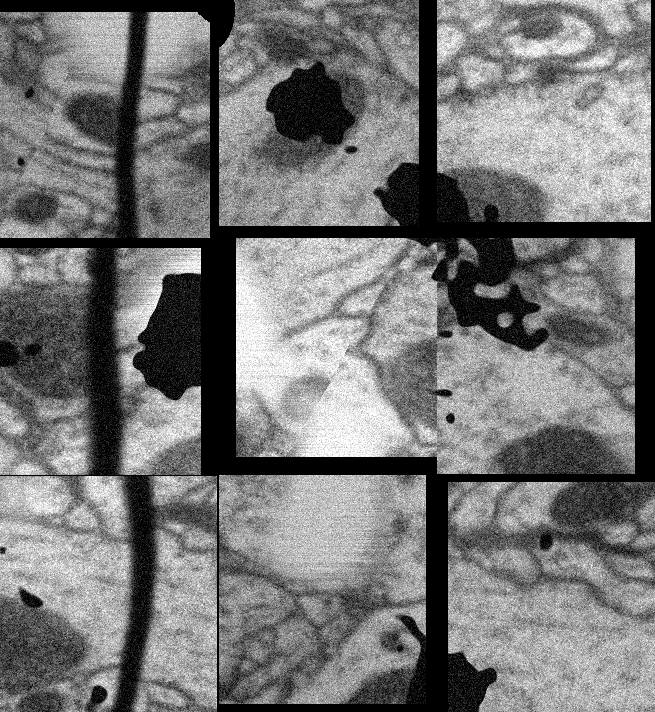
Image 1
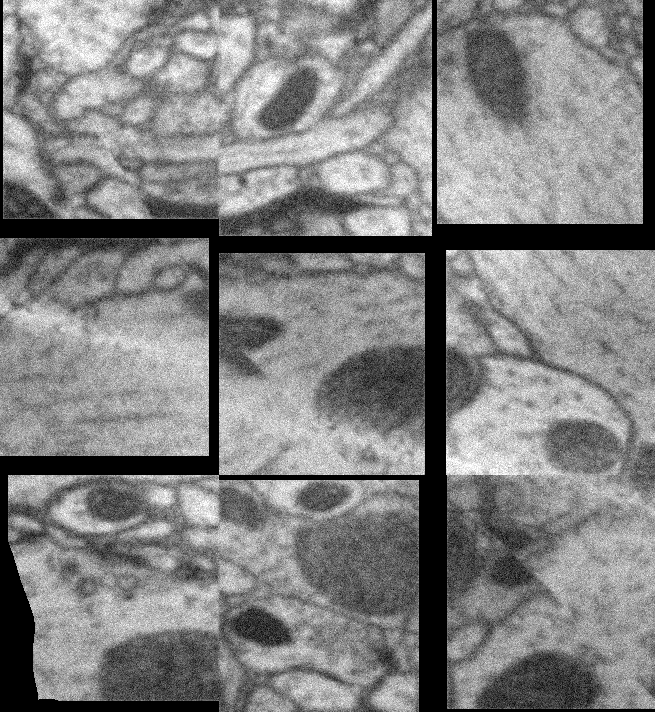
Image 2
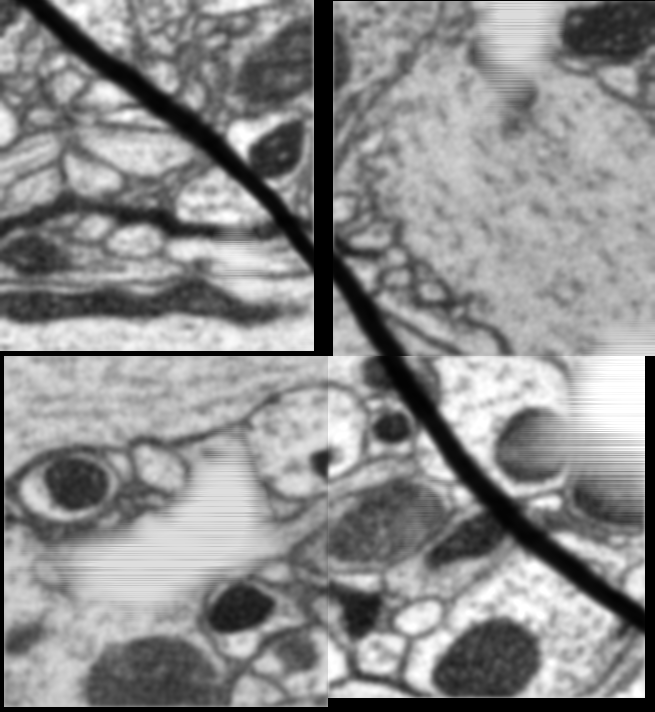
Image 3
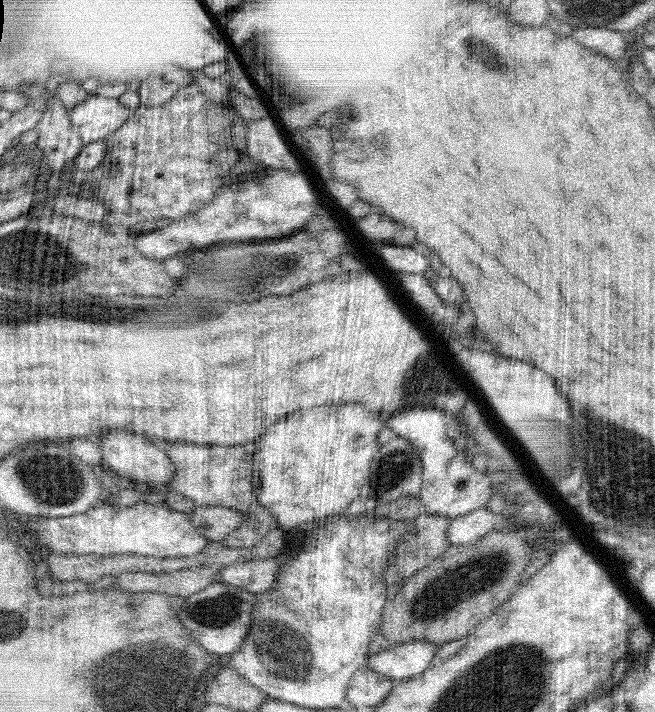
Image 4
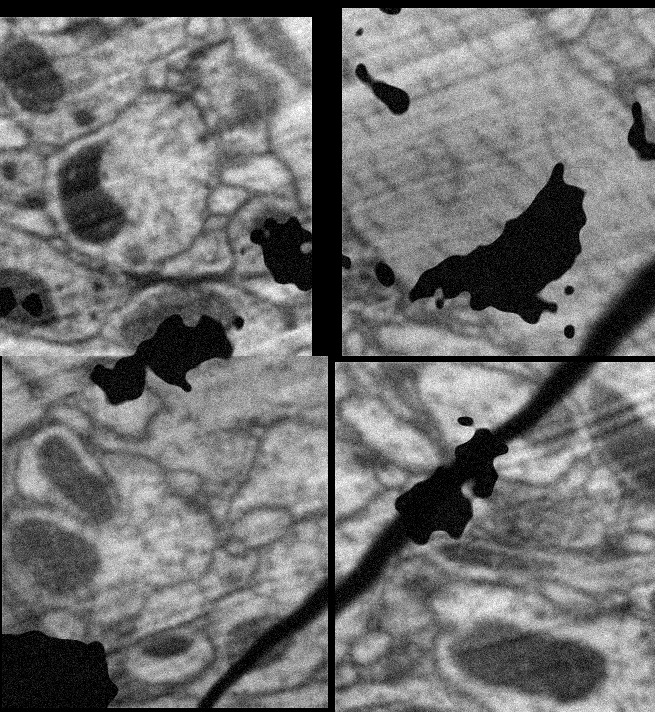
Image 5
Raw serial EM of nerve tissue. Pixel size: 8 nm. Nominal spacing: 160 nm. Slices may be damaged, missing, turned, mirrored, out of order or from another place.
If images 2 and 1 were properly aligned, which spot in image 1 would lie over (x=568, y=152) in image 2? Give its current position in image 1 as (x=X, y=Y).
(x=262, y=158)

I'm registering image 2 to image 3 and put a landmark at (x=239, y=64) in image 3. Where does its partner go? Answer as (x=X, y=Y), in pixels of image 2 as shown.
(x=247, y=37)

